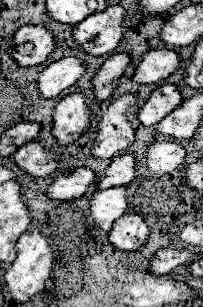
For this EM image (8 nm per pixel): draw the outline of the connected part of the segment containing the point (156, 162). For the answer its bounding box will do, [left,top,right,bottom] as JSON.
[147,142,185,174]

